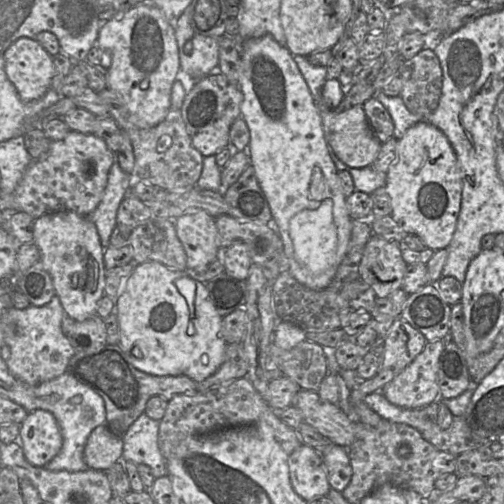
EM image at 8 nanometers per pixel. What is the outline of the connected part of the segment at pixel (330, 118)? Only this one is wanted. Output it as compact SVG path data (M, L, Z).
M318 103L318 109L322 112L321 119L327 144L343 163L349 168L364 168L374 164L381 143L375 137L362 105L336 112L327 108L325 103Z

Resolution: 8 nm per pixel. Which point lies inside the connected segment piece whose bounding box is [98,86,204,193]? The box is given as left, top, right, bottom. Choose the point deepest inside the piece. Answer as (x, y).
(165, 157)

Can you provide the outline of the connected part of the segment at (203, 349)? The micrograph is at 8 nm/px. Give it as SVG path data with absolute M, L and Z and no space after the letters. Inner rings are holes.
M157 261L136 263L118 299L113 299L120 328L119 346L130 354L133 366L150 375L184 375L202 382L220 367L226 342L221 337L223 318L209 299L206 284L189 277L185 271L173 271Z

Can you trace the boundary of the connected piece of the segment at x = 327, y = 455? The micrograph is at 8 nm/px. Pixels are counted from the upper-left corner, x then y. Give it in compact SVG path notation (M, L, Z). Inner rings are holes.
M335 444L329 445L322 452L322 459L330 488L342 493L352 476L352 466L347 449Z

